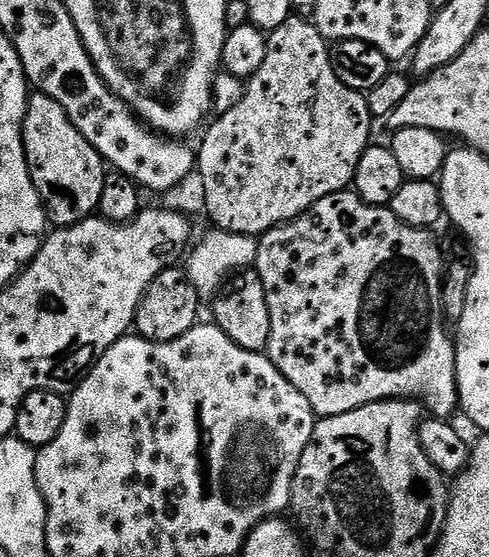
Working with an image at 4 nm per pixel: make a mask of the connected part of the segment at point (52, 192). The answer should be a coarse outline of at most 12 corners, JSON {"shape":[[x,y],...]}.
{"shape":[[28,97],[24,153],[56,228],[99,209],[104,159],[66,110]]}

